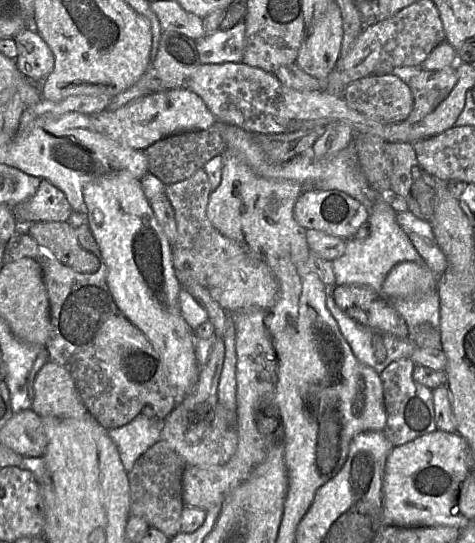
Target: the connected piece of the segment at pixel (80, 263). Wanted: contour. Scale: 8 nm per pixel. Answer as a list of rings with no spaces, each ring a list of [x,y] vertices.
[[[40,221],[26,226],[27,234],[55,259],[76,270],[93,272],[99,262],[80,246],[75,229],[68,221]]]

